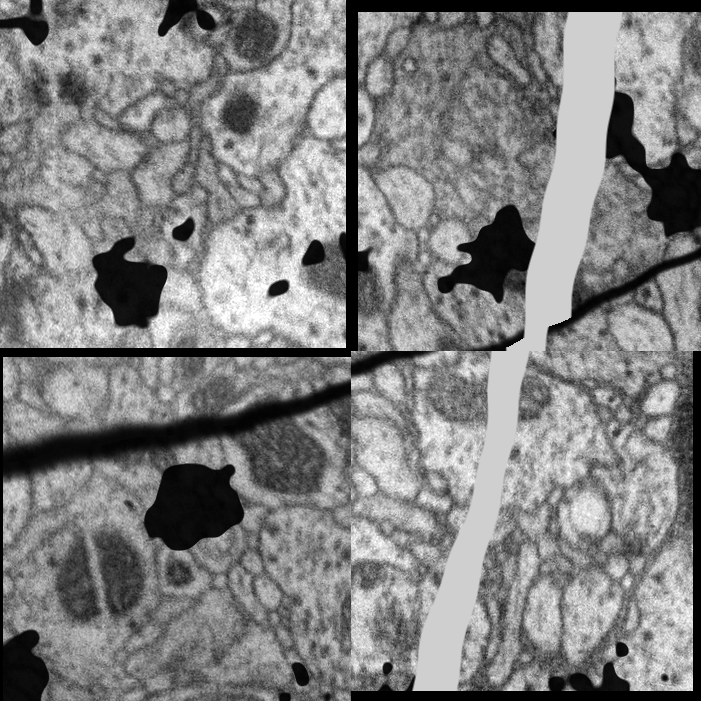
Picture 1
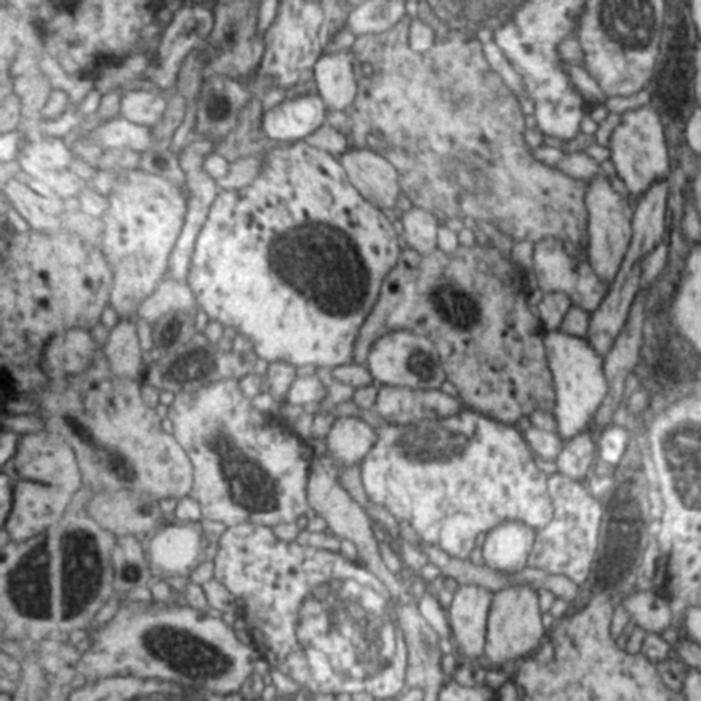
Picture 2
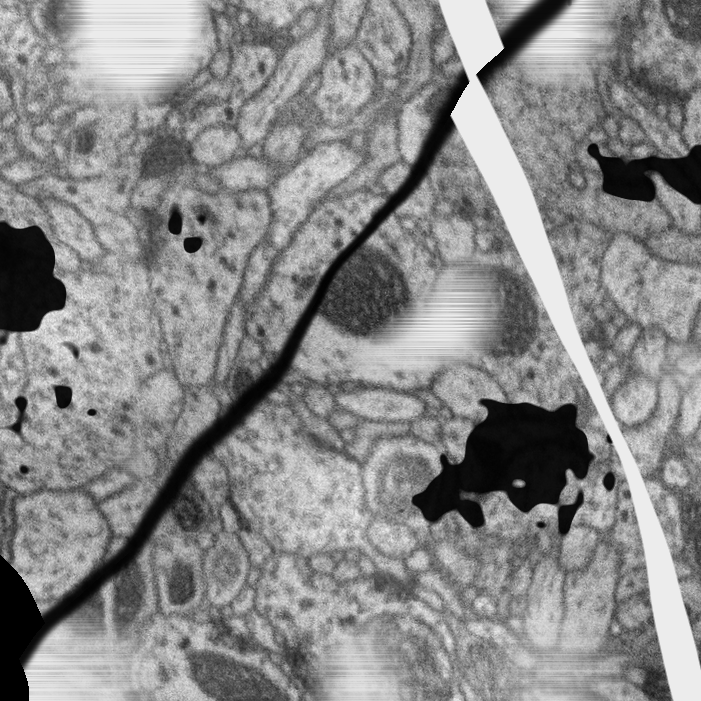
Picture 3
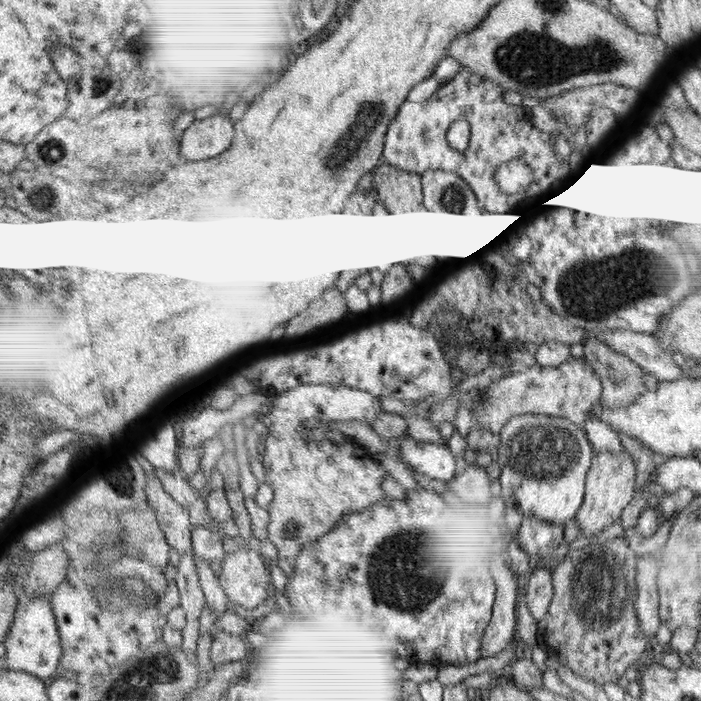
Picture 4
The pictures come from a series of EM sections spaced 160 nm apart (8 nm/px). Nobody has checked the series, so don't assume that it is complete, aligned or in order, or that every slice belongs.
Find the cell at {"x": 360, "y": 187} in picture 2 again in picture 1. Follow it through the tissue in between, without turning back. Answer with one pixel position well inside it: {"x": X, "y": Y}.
{"x": 412, "y": 198}

